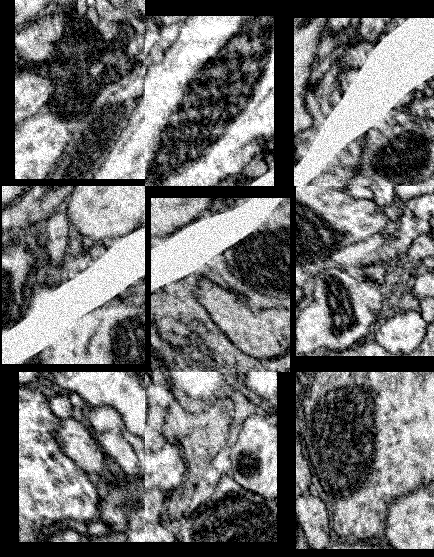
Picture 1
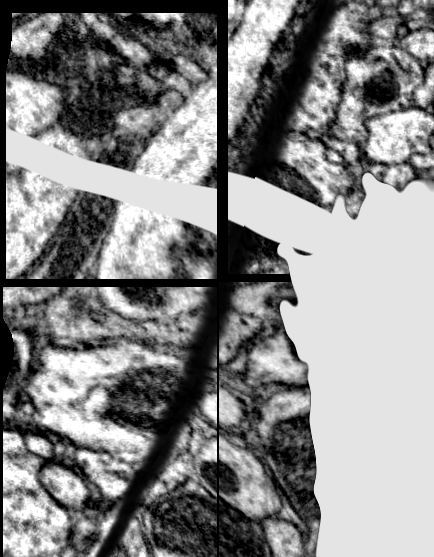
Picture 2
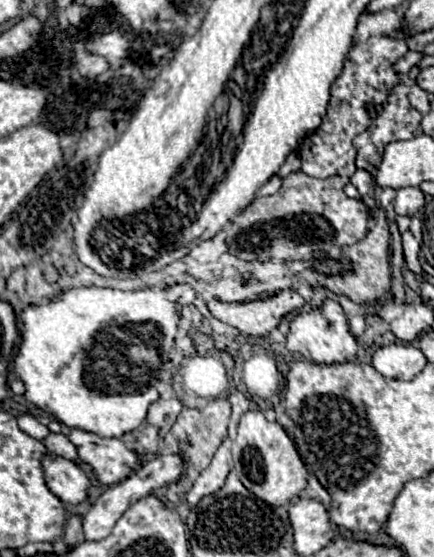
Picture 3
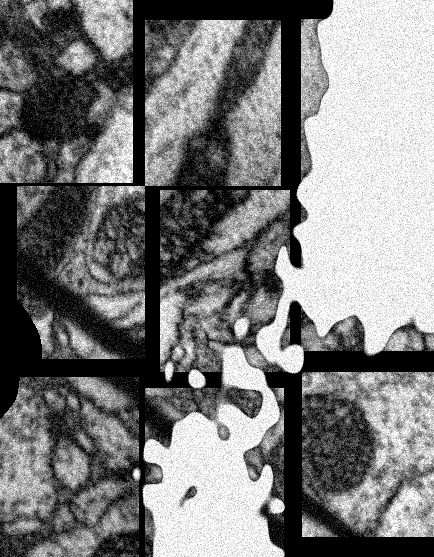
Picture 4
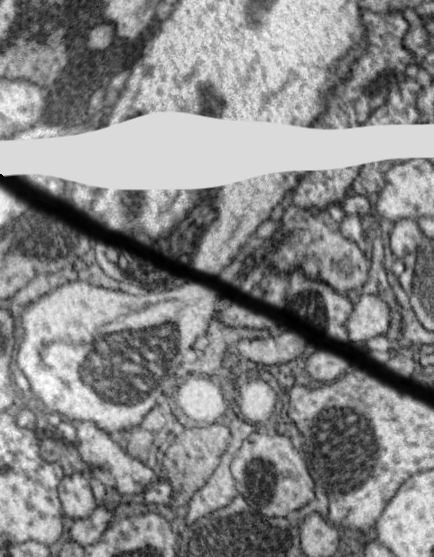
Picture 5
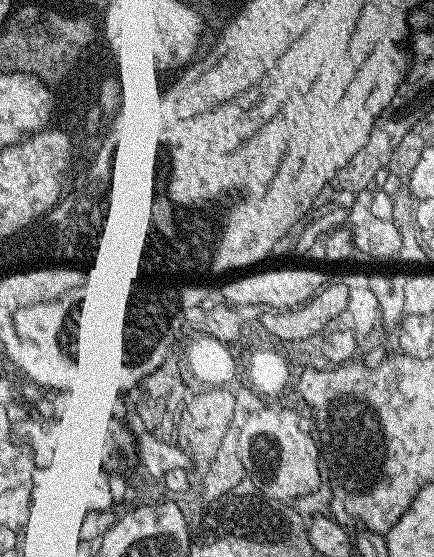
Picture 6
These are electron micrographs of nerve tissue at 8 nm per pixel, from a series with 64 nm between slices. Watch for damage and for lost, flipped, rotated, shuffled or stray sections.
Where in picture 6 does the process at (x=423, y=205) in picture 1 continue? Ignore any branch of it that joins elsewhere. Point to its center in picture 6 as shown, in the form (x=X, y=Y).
(x=433, y=213)

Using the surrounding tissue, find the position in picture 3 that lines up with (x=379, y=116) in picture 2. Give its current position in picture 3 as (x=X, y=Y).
(x=389, y=146)

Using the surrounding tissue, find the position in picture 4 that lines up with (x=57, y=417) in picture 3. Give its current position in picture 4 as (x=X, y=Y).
(x=75, y=386)

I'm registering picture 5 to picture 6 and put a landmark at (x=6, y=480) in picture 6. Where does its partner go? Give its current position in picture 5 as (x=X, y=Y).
(x=35, y=498)

